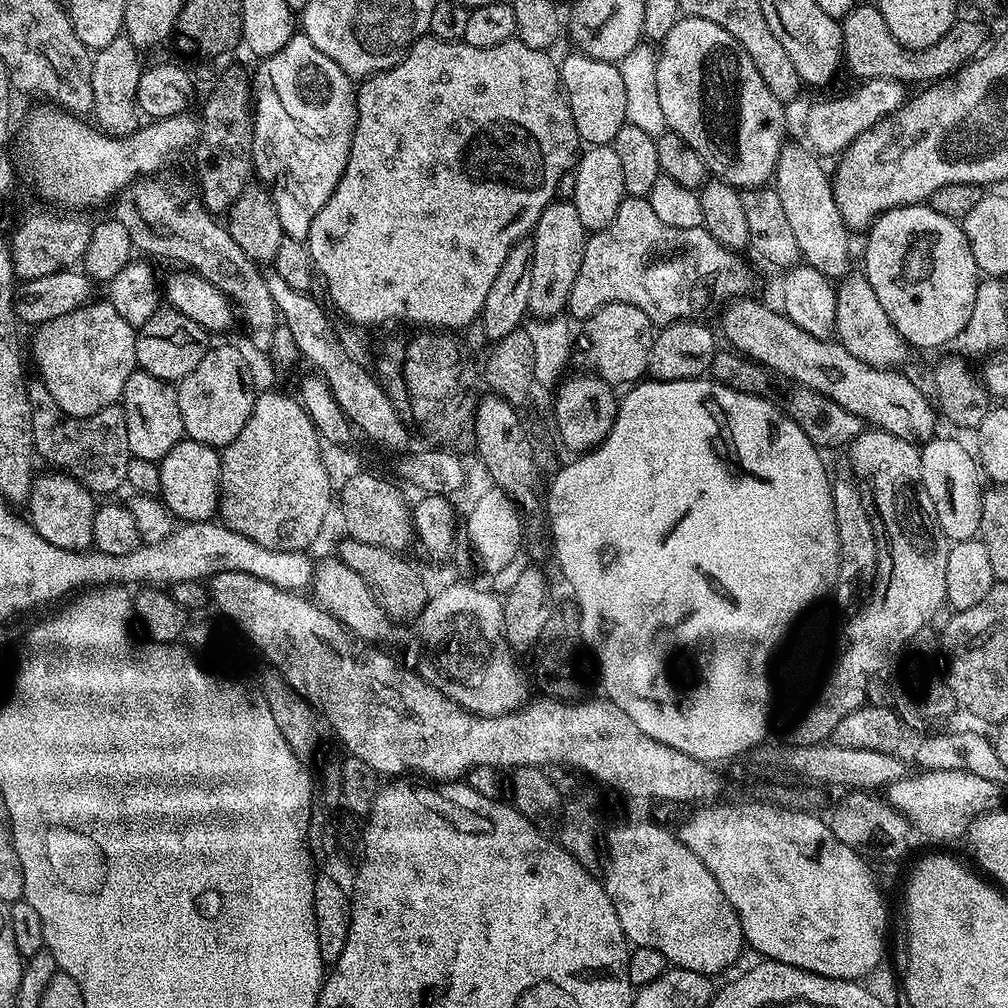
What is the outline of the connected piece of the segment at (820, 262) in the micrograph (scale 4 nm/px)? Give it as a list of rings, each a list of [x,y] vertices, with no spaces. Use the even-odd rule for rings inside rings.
[[[792,142],[785,143],[774,173],[774,187],[778,198],[782,198],[782,210],[798,242],[803,263],[818,270],[823,276],[843,278],[849,275],[851,268],[848,267],[852,264],[852,240],[848,237],[850,229],[838,210],[829,173],[827,176],[823,166],[815,160],[817,157],[807,147],[804,148]]]

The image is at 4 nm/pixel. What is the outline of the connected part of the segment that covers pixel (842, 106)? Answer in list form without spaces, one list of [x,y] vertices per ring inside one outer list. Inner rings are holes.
[[[865,80],[857,85],[853,92],[848,92],[845,96],[838,97],[837,100],[824,100],[809,110],[808,121],[805,122],[804,128],[808,131],[809,142],[807,141],[807,143],[817,153],[843,153],[844,149],[849,144],[853,144],[863,132],[873,128],[885,116],[892,115],[902,103],[902,97],[900,97],[901,81]]]

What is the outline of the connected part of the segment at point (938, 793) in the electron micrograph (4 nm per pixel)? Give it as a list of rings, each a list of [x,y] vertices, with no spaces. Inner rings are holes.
[[[926,770],[920,775],[922,776],[909,775],[903,780],[895,780],[893,784],[887,785],[886,799],[907,817],[919,835],[921,832],[932,840],[952,840],[955,836],[963,837],[980,813],[993,811],[999,805],[996,803],[1000,800],[1002,788],[994,781],[986,781],[985,778],[978,778],[977,775],[964,770],[938,770],[937,772]]]

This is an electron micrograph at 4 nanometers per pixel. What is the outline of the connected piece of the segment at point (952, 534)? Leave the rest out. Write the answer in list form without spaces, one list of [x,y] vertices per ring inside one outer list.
[[[929,439],[920,448],[920,473],[926,486],[926,494],[930,494],[930,502],[934,502],[936,521],[948,535],[949,541],[971,540],[980,531],[984,501],[984,492],[982,487],[980,488],[982,473],[978,461],[975,455],[969,449],[967,452],[958,441],[936,439]]]

